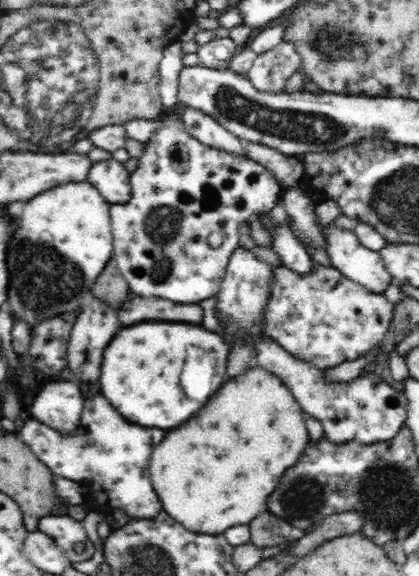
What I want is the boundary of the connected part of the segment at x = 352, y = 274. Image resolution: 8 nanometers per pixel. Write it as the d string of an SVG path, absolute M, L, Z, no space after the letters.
M331 224L321 227L321 230L328 243L326 252L334 267L347 279L361 284L361 289L385 297L385 290L394 280L380 254L363 246L351 230L341 230Z

